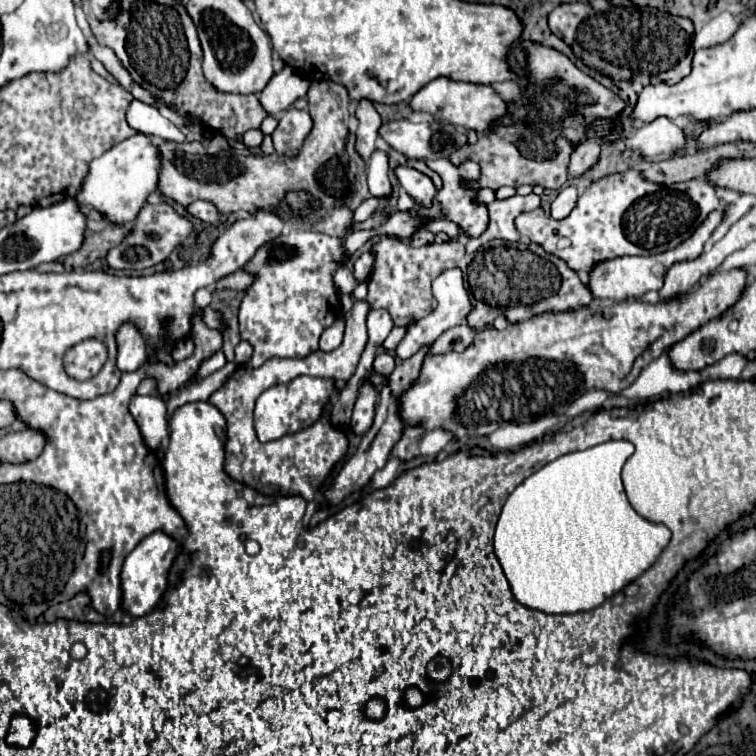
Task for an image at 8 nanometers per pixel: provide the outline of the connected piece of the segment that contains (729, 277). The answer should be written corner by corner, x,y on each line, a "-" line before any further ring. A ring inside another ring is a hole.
744,270
714,272
698,290
658,304
594,300
588,306
578,306
569,312
532,316
530,320
510,324
506,330
492,326
478,330
474,342
464,352
448,352
424,360
420,378
402,394
402,420
408,426
422,424
426,430
442,426
454,432
454,436
476,436
480,428
484,428
482,434
488,434
488,428
508,422
522,424
544,414
564,414
566,404
580,396
578,378
582,378
582,392
594,389
618,394
634,360
662,336
658,334
662,332
660,326
664,328
666,324
660,318
670,318
670,338
674,344
730,308
742,294
746,280
748,274
-
484,392
500,392
500,408
504,412
496,414
496,422
486,422
486,410
482,410
482,416
476,410
488,408
488,404
484,404
488,394

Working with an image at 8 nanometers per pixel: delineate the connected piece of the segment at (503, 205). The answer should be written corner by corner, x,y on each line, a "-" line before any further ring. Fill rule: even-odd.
534,192
528,196
512,196
506,200
494,200
488,204
488,212
490,212
490,228
478,236
478,238
470,238
466,242
466,252
476,252
480,246
484,246
486,242
500,238
500,240
510,240
510,242
518,242
520,234
514,228
514,220
518,214
522,212
530,212
534,208
540,206
540,196
536,196

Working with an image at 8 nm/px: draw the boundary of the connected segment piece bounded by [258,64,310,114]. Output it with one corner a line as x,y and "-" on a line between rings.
284,64
282,70
276,72
266,88
258,94
258,100
268,114
276,114
288,110
290,104
294,104
298,98
306,98
308,88
310,82
300,76
292,66

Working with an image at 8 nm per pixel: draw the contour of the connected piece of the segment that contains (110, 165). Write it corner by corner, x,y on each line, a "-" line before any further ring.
138,132
110,150
106,150
102,156
94,158
90,162
90,172
82,182
82,190
78,192
76,200
80,204
90,204
104,216
108,216
110,222
126,224
132,222
142,206
146,204
146,198
158,188
158,174
162,166
162,154
158,146
150,140
150,136

